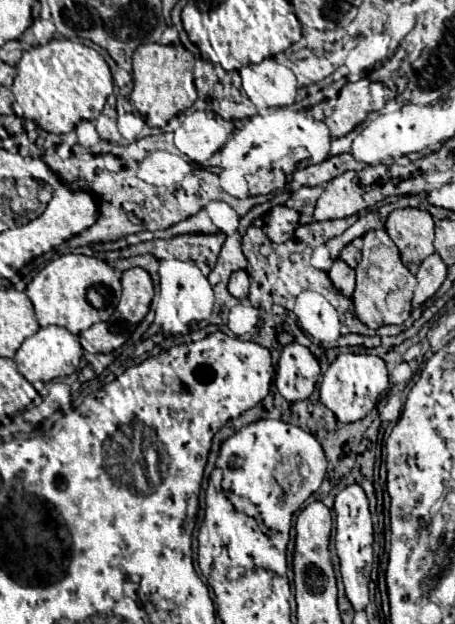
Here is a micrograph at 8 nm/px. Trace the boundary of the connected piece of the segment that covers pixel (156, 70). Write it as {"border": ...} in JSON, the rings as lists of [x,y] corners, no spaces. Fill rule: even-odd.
{"border":[[[144,43],[134,51],[132,67],[134,89],[130,95],[130,103],[140,111],[140,115],[150,127],[164,127],[172,117],[194,105],[198,97],[192,77],[194,55],[186,51],[180,43],[178,45]]]}

